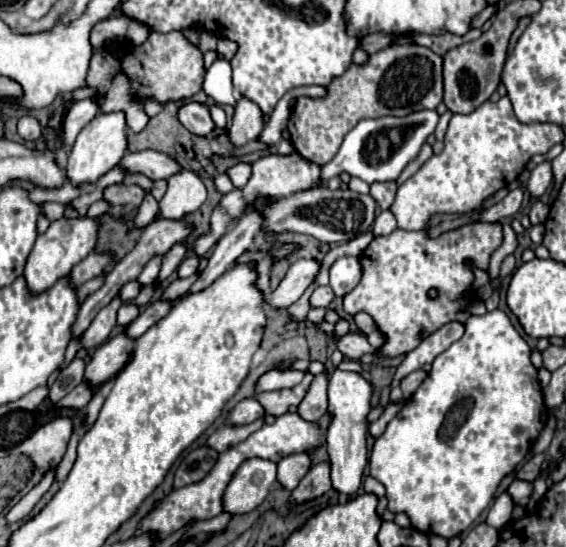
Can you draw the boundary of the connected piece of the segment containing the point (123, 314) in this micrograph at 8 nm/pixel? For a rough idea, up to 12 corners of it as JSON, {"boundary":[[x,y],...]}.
{"boundary":[[134,304],[118,310],[118,324],[128,326],[140,314]]}

